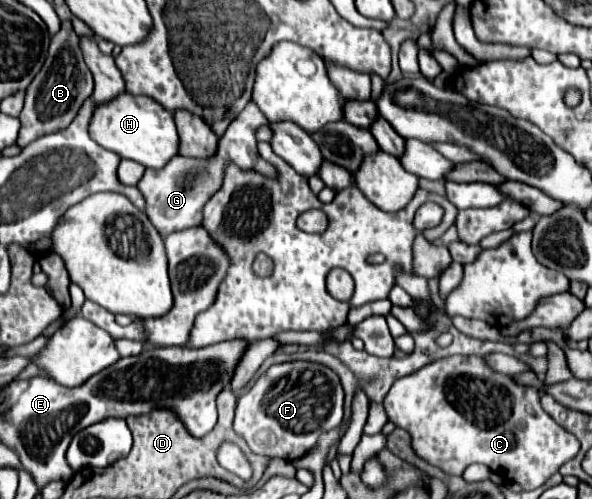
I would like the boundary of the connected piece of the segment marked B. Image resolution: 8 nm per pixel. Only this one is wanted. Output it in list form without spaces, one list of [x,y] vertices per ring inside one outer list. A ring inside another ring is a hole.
[[[62,20],[60,30],[52,36],[42,70],[36,74],[34,82],[26,88],[24,110],[20,114],[22,128],[20,128],[20,136],[16,144],[28,146],[30,142],[38,140],[44,134],[64,130],[78,114],[82,102],[92,96],[92,90],[94,90],[94,80],[92,80],[90,68],[86,66],[82,58],[80,36],[74,32],[72,20]]]

